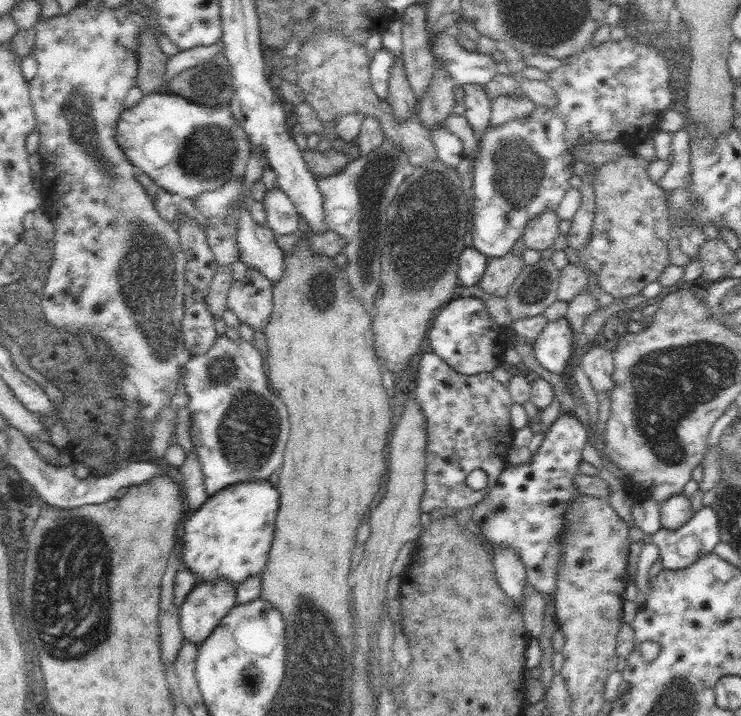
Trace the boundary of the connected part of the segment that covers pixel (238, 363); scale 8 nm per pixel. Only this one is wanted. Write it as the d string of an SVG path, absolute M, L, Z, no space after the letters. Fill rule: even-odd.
M234 334L217 337L216 342L204 354L192 354L184 361L187 370L185 391L190 397L190 436L197 452L205 478L205 489L209 496L219 490L247 480L266 480L282 464L282 452L290 434L288 412L282 398L268 388L268 376L264 373L264 360L251 341Z

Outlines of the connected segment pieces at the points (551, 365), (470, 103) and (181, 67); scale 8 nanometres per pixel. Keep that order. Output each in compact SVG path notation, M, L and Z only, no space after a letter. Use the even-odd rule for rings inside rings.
M563 316L554 322L548 321L543 331L533 342L533 350L540 366L562 375L569 370L569 358L573 354L573 330Z
M462 84L466 93L465 103L460 111L464 114L474 131L474 136L480 140L490 127L492 104L482 84Z
M218 41L210 46L196 46L190 50L181 50L176 55L168 56L167 69L165 72L163 88L169 91L169 82L173 76L188 70L200 63L207 62L214 56L224 52L224 43Z

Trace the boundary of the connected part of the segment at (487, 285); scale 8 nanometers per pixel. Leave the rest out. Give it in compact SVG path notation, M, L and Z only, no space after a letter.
M509 253L501 258L488 257L480 285L486 294L506 297L518 273L523 269L522 258Z

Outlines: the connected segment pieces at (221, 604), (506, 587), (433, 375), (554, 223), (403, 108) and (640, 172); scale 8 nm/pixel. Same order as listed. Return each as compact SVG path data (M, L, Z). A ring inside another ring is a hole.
M227 578L196 581L180 607L179 624L183 637L199 646L234 606L235 584Z
M513 548L504 550L495 550L492 559L495 573L500 583L500 587L508 599L512 599L520 610L522 610L522 601L524 600L524 585L526 580L525 566L522 564L519 552Z
M427 343L426 348L427 351L421 353L416 381L416 400L426 419L427 434L425 468L426 490L424 491L422 502L420 502L421 510L426 513L430 513L432 510L436 510L436 508L452 508L452 512L456 512L456 510L468 510L470 506L474 506L474 504L478 505L483 500L486 494L488 494L498 482L498 476L500 476L500 473L506 466L508 466L508 461L506 461L504 458L506 457L506 452L513 444L512 440L514 428L511 425L510 409L512 406L515 406L515 404L511 398L511 395L509 394L509 391L507 390L507 385L495 380L490 373L478 373L470 376L460 374L459 372L456 372L456 370L454 370L447 362L444 362ZM476 468L484 470L488 476L487 487L479 491L474 491L472 488L466 485L466 476L468 476L472 470L476 470Z
M544 211L536 216L536 220L528 222L523 232L523 242L530 250L541 252L552 248L559 236L560 218L556 211Z
M402 56L394 61L388 84L388 96L384 102L390 107L391 120L394 124L401 124L414 119L418 98L409 83Z
M639 155L620 156L599 167L594 178L595 213L588 244L580 250L578 260L586 270L596 275L598 286L614 298L640 294L646 284L658 280L662 270L670 265L668 241L673 237L669 220L667 193L648 176L648 161Z

